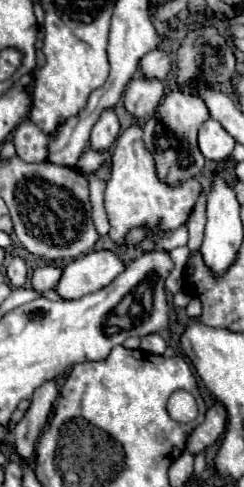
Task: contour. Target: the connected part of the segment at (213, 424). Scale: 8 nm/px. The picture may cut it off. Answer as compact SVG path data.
M214 404L212 408L208 408L204 422L200 426L196 426L194 432L190 434L188 444L186 444L186 452L198 454L204 448L208 448L212 442L216 442L218 436L226 428L226 416L228 416L228 412L226 412L224 404Z

